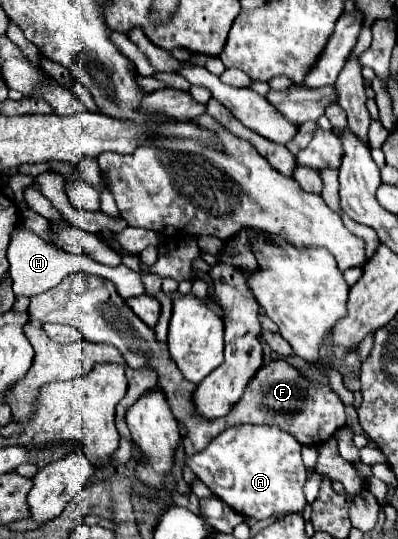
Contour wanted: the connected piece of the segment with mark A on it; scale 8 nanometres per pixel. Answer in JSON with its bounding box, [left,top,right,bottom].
[187,426,308,520]

